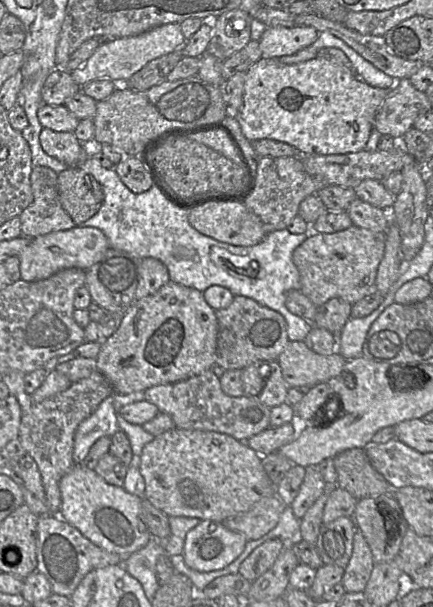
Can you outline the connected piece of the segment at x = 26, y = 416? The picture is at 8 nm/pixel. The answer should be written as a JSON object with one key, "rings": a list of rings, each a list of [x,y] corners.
{"rings":[[[96,370],[90,376],[73,382],[67,389],[39,403],[31,402],[31,394],[26,393],[23,397],[18,437],[23,447],[37,463],[47,499],[48,515],[59,515],[61,506],[59,482],[76,464],[73,458],[73,447],[78,425],[113,393],[114,390],[108,380]]]}

